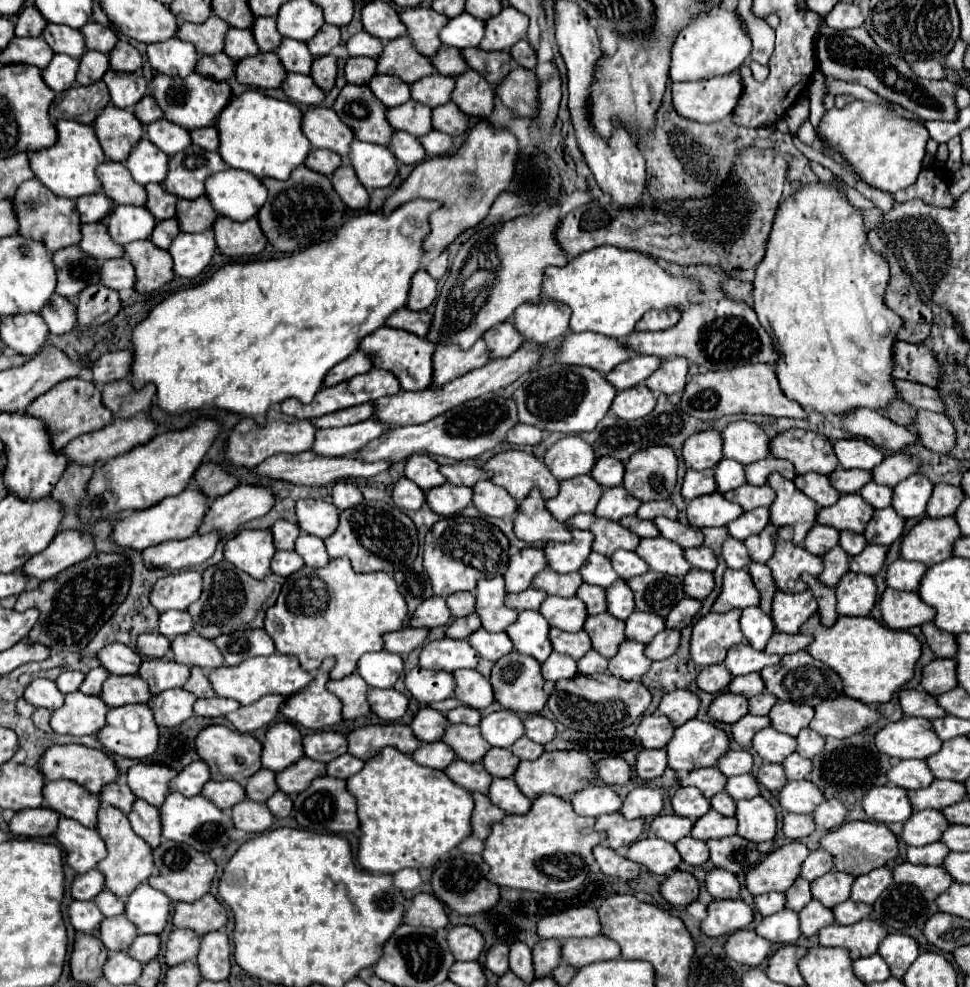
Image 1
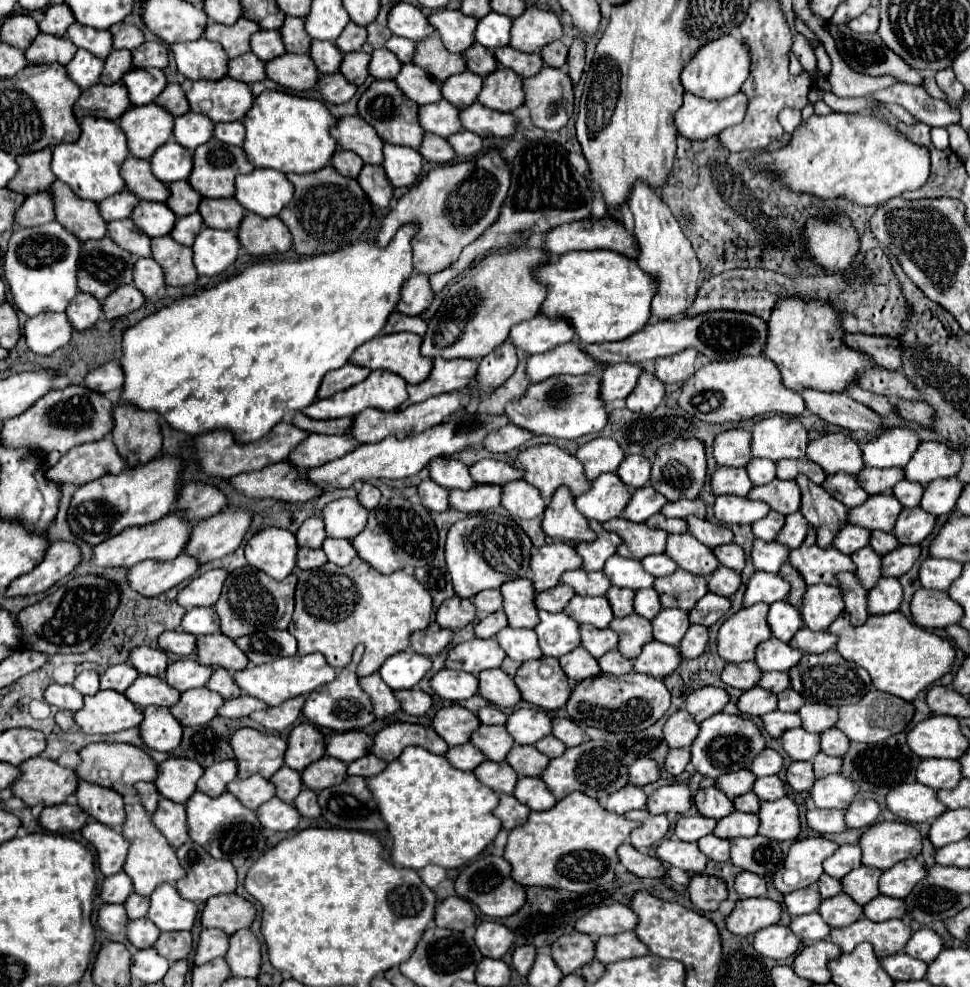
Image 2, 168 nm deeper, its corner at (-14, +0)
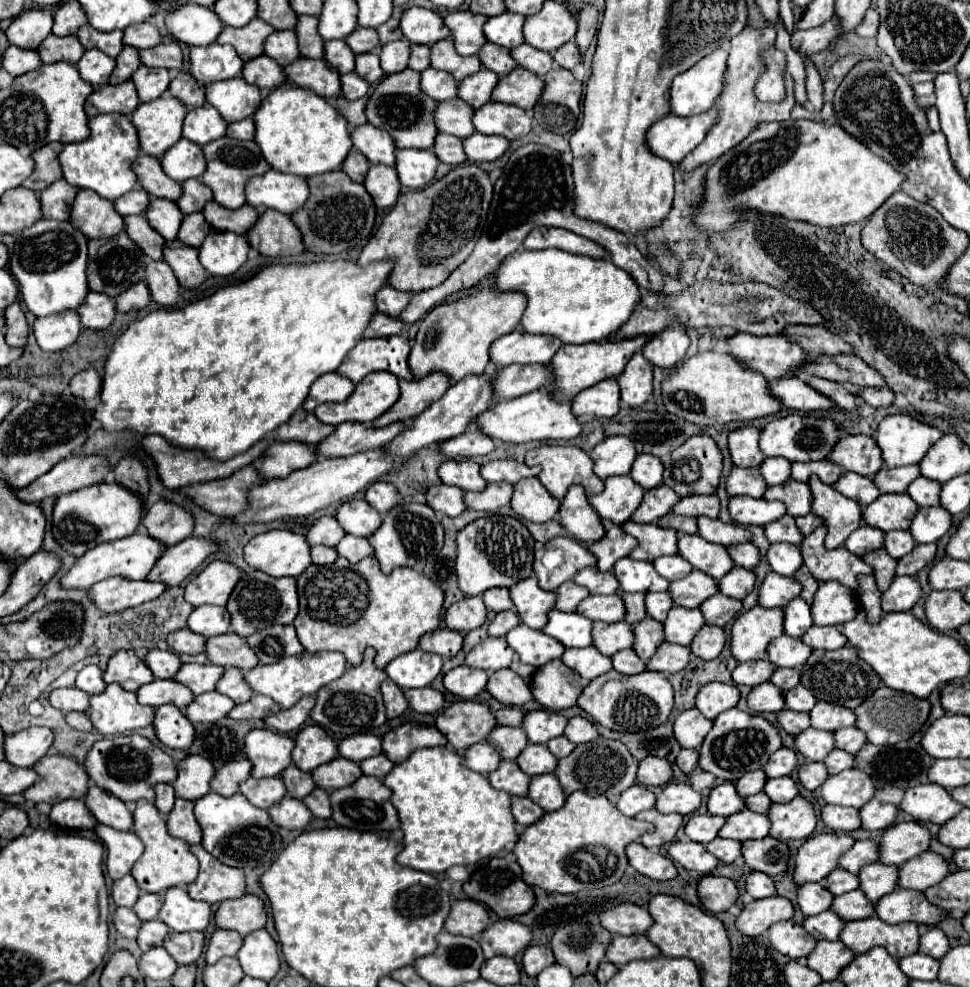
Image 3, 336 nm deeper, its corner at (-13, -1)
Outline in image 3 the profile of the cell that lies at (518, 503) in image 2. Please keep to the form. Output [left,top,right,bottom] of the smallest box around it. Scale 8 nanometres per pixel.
[510,477,560,523]

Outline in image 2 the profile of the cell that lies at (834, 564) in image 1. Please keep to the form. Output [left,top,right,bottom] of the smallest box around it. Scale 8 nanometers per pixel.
[851,546,881,590]

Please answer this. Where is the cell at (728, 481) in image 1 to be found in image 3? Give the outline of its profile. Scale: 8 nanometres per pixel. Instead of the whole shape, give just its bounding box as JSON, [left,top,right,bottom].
[760,457,790,485]

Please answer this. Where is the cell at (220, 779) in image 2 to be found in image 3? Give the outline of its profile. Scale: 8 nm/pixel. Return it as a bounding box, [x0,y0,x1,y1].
[210,761,250,797]

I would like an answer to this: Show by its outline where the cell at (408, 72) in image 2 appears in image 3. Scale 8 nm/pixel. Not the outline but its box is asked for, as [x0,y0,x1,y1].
[420,67,456,101]

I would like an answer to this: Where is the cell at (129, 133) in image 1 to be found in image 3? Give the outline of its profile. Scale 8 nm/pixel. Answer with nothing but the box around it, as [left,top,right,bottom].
[132,97,186,157]

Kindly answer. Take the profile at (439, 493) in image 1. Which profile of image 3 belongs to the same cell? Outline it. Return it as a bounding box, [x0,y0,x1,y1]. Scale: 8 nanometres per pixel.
[464,483,512,513]

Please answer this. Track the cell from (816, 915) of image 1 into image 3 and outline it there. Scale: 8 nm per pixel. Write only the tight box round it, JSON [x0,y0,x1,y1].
[830,889,874,921]

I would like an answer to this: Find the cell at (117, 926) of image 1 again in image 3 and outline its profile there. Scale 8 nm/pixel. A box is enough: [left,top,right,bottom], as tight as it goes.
[136,919,168,951]

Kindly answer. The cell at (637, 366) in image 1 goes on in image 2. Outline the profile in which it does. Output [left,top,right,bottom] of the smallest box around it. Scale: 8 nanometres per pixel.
[599,362,643,404]

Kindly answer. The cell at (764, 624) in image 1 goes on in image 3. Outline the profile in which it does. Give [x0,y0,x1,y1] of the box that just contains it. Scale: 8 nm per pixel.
[784,597,812,637]

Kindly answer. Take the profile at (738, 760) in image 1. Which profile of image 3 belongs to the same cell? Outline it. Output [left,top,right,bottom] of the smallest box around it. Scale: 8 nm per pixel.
[762,747,798,777]

